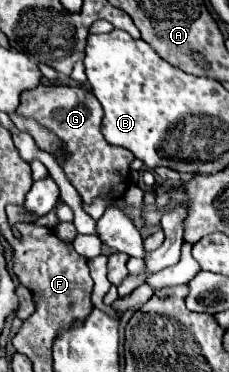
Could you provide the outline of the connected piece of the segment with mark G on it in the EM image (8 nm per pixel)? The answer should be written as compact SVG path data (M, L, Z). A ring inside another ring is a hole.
M40 84L34 90L26 90L20 96L20 106L16 108L24 118L38 118L46 130L58 136L62 142L62 150L66 150L66 162L60 158L56 162L64 170L70 184L78 190L84 204L94 202L94 198L110 198L118 200L124 196L128 188L128 174L134 156L130 150L122 146L110 146L106 138L102 138L100 122L102 122L102 104L96 100L92 92L82 86L56 86L56 84Z

